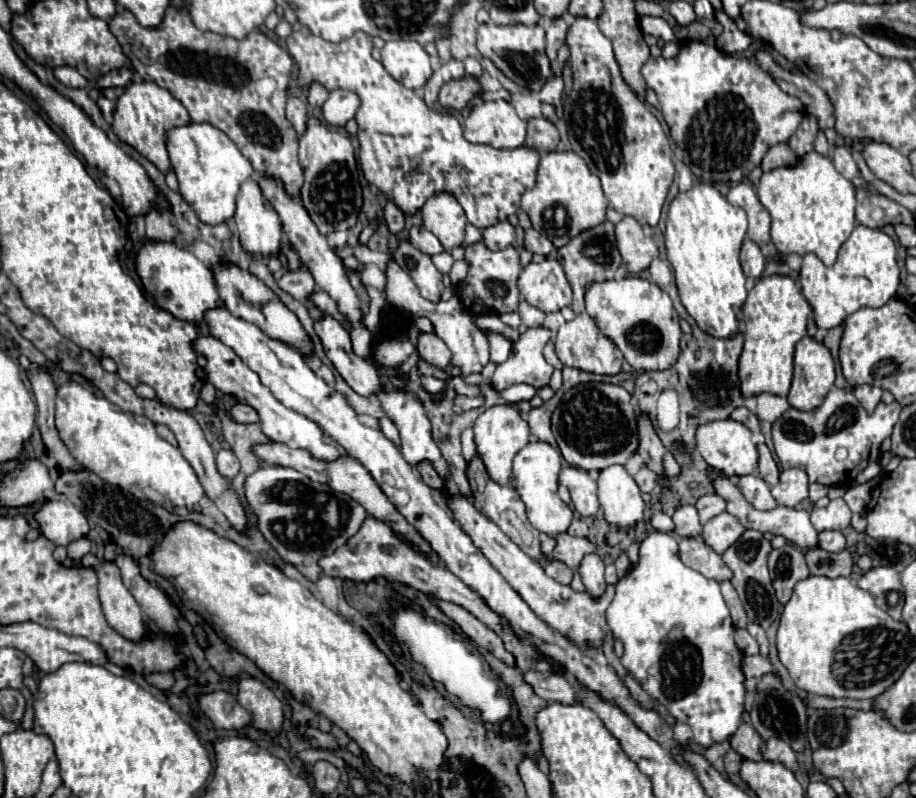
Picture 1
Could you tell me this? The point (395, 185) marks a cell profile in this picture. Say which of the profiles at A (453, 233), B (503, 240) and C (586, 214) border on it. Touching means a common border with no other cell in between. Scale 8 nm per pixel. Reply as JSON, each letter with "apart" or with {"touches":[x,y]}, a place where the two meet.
{"A":{"touches":[453,196]},"B":{"touches":[494,224]},"C":{"touches":[533,185]}}

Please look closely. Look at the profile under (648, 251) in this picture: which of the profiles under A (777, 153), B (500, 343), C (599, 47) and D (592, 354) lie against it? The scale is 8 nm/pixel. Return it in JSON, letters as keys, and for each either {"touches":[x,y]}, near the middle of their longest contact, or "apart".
{"A":"apart","B":"apart","C":{"touches":[636,220]},"D":"apart"}

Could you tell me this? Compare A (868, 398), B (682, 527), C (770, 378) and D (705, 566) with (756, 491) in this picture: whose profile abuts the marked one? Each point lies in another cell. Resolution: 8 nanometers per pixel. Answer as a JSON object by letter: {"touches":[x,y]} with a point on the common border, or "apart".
{"A":"apart","B":"apart","C":"apart","D":"apart"}

